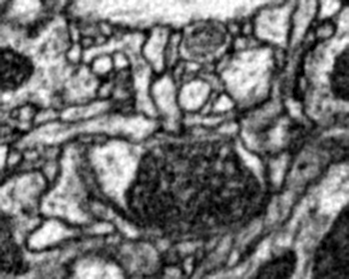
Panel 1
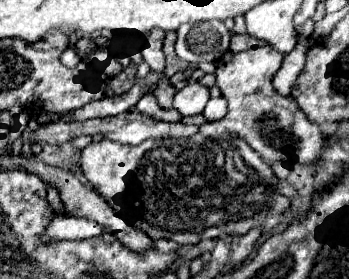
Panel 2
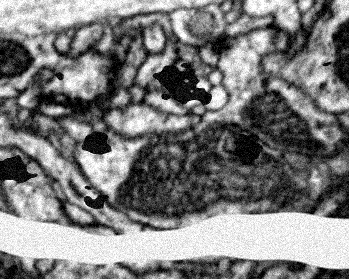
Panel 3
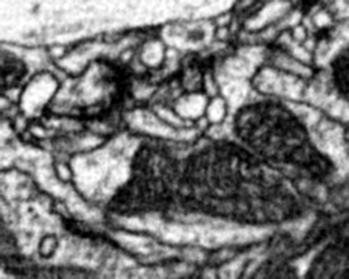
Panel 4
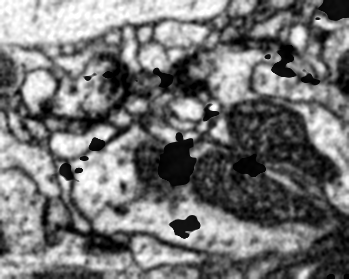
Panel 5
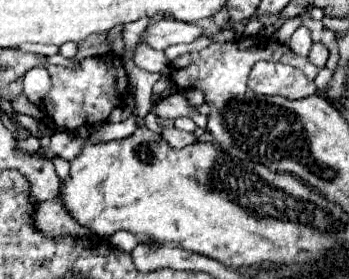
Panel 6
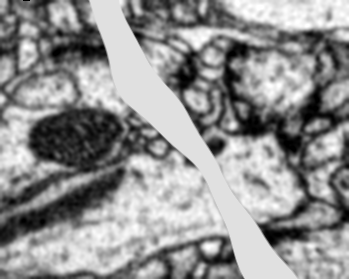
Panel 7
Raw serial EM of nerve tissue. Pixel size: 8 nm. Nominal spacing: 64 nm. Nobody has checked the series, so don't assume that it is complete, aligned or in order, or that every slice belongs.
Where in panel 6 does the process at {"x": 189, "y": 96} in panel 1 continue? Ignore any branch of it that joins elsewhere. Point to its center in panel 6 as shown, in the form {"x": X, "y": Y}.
{"x": 175, "y": 106}

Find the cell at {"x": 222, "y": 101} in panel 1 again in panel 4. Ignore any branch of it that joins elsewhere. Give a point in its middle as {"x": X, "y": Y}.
{"x": 215, "y": 112}

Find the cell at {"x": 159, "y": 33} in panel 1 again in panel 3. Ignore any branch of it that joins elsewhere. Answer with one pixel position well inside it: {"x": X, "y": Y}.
{"x": 154, "y": 38}

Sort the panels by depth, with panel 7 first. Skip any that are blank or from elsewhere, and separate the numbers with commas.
7, 6, 5, 4, 3, 2, 1

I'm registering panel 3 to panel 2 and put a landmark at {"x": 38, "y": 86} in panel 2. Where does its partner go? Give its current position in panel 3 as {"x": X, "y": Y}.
{"x": 39, "y": 73}

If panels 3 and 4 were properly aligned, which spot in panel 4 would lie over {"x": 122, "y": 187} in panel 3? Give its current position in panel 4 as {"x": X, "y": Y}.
{"x": 122, "y": 190}

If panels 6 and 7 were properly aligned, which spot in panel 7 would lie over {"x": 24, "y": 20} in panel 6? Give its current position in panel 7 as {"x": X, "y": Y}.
{"x": 345, "y": 7}

